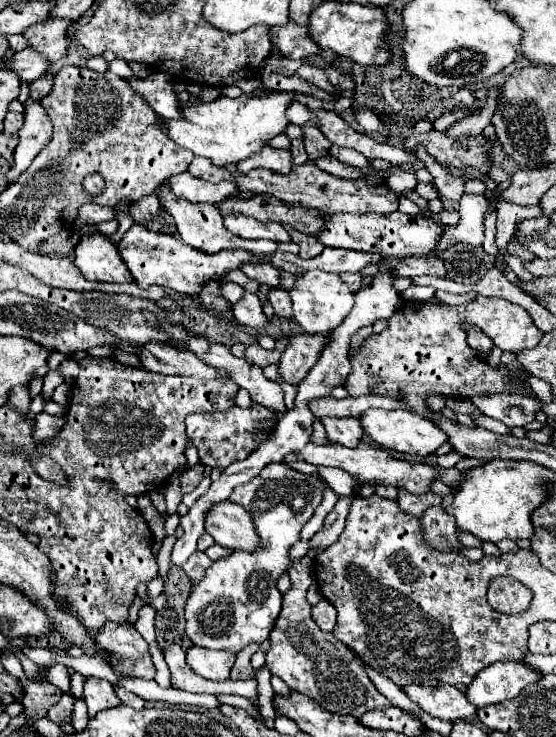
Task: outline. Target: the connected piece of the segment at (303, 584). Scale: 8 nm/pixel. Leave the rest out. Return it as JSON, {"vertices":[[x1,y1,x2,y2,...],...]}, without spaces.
{"vertices":[[304,555,296,559,288,569,292,587,282,597,282,611,270,633,270,649,266,651,266,667,272,675,278,675,292,691,302,693,324,709,340,715,362,717,362,713,388,707,390,701,378,693,374,683,368,679,364,665,354,657,352,649,336,639,332,633,322,631,312,619,312,607,306,601,306,591,314,585,314,559]]}

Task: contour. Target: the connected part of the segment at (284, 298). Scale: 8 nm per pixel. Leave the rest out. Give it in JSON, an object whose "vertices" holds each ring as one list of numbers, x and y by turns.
{"vertices":[[272,289,268,293,268,301,272,303,276,315,280,317,286,317,286,319,292,319,292,301,290,301,290,295,282,289]]}

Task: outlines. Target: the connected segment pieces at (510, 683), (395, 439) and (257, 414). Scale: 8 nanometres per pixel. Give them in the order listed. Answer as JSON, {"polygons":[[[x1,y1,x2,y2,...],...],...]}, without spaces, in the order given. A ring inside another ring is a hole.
{"polygons":[[[500,661,482,669,466,689,466,699,476,707,502,703,516,697,528,683,536,681,540,673,518,665,518,661]],[[370,409,368,413,364,413,360,417,360,423,364,427,364,431,380,445,384,445,386,449,398,451,398,453,408,453,408,455,418,455,418,457,426,457,430,453,434,453,442,443,448,441,448,435,438,429,434,423,430,423,428,419,412,413,412,411,382,411,382,409]],[[253,402,250,407,234,405,234,407,230,407,226,411,218,411,218,413,188,415,186,433,198,449,200,463,204,463,206,467,212,467,212,469,226,469,230,463,246,459,252,451,257,449,258,443,252,439,254,429,275,427,277,421,278,418,274,419,274,415,266,407],[266,419,270,419,272,425,266,424]]]}

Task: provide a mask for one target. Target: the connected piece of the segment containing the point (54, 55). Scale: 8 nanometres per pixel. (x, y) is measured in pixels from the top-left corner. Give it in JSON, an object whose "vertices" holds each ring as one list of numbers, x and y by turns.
{"vertices":[[46,19,44,23,30,25,24,29,24,37,32,49,36,49,40,55,44,55,50,63,62,59,66,55,66,29,70,27,70,21,66,19]]}

